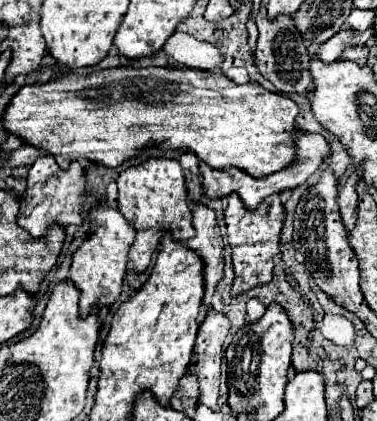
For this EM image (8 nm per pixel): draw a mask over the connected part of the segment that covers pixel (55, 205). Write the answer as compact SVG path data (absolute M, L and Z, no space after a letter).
M52 154L40 156L36 158L34 166L28 172L28 184L40 184L40 192L44 194L44 200L34 204L28 212L22 208L20 216L18 216L18 224L28 230L34 238L44 236L48 224L56 222L60 226L68 226L68 224L82 224L82 216L80 216L80 202L82 202L82 192L84 192L84 168L78 162L72 162L68 170L58 168L56 160Z

